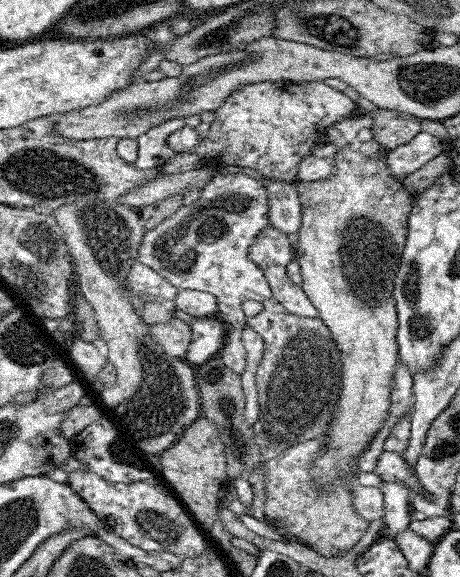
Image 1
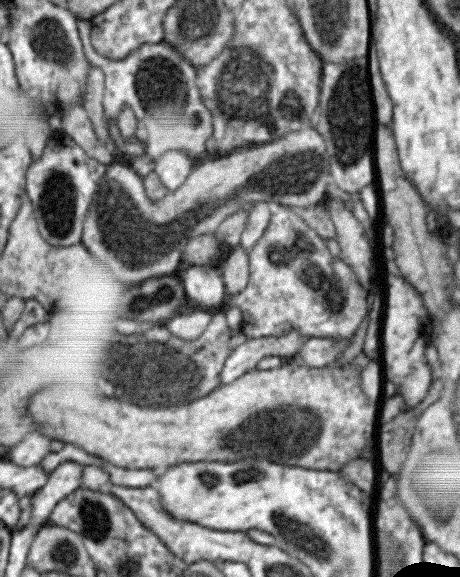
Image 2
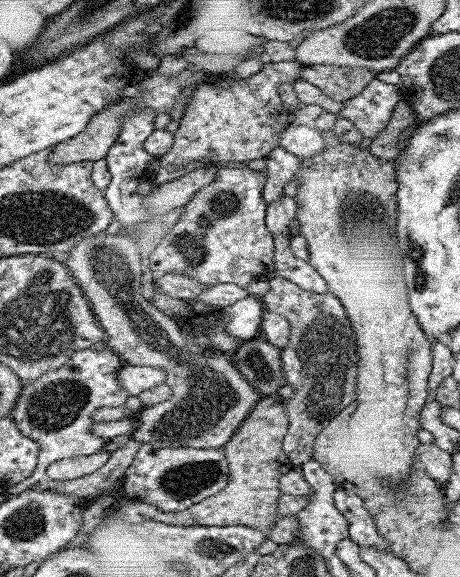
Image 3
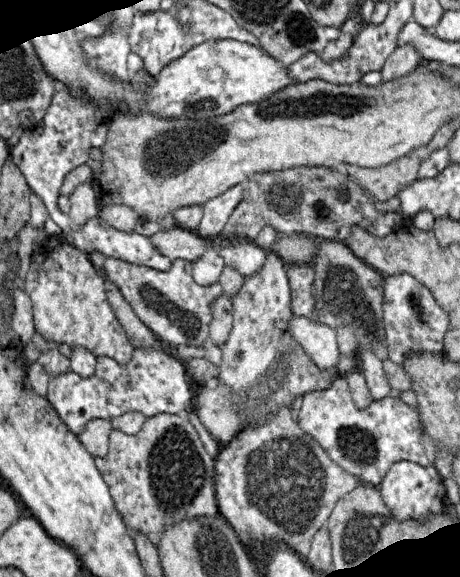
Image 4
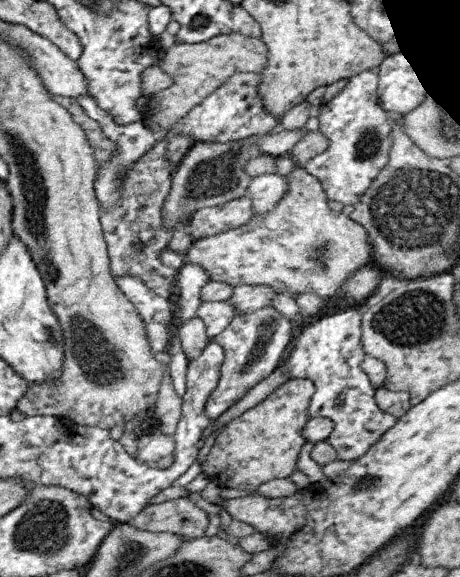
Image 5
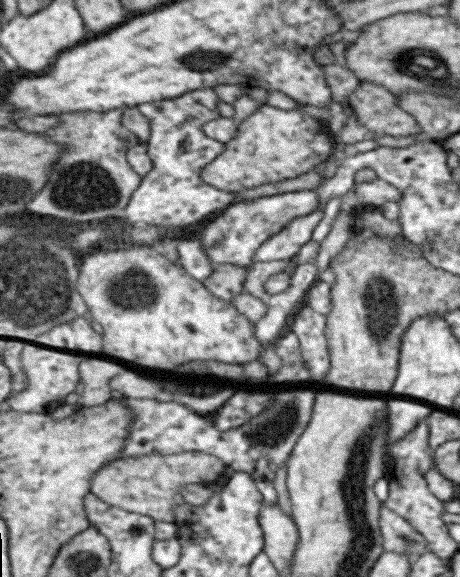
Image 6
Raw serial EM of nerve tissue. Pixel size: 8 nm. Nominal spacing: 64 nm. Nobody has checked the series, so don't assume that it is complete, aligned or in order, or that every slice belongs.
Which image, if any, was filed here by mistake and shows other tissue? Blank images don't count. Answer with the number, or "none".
none

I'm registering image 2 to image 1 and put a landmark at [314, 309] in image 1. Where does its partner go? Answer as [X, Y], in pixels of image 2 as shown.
[233, 382]

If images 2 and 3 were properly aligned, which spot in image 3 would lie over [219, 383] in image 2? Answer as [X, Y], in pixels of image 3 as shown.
[326, 287]

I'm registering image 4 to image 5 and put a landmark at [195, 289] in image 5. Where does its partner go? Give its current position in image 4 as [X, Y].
[234, 253]

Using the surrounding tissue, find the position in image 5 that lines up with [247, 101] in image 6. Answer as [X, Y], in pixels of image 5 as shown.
[302, 470]

